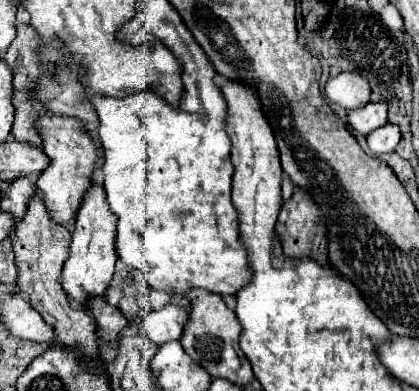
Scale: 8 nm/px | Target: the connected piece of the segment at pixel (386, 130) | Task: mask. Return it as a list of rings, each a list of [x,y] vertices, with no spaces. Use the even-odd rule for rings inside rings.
[[[385,123],[383,127],[379,127],[379,129],[371,131],[371,135],[367,135],[367,145],[373,155],[385,155],[385,153],[395,151],[399,139],[401,139],[399,127],[393,123]]]

